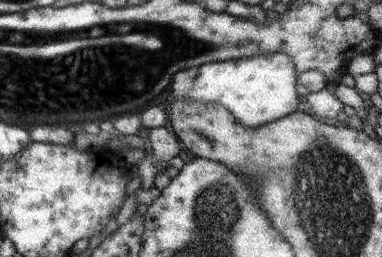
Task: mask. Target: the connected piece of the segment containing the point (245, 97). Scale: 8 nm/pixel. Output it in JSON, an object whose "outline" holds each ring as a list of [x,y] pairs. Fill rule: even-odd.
{"outline":[[[266,52],[240,60],[204,63],[197,67],[192,87],[184,97],[200,104],[220,104],[234,116],[238,124],[256,128],[296,111],[297,76],[290,56],[284,52]]]}

